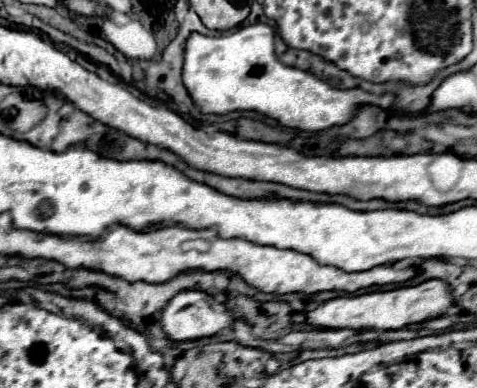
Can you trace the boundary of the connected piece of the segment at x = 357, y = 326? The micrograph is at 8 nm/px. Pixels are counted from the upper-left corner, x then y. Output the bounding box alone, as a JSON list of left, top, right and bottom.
[304,280,454,330]

